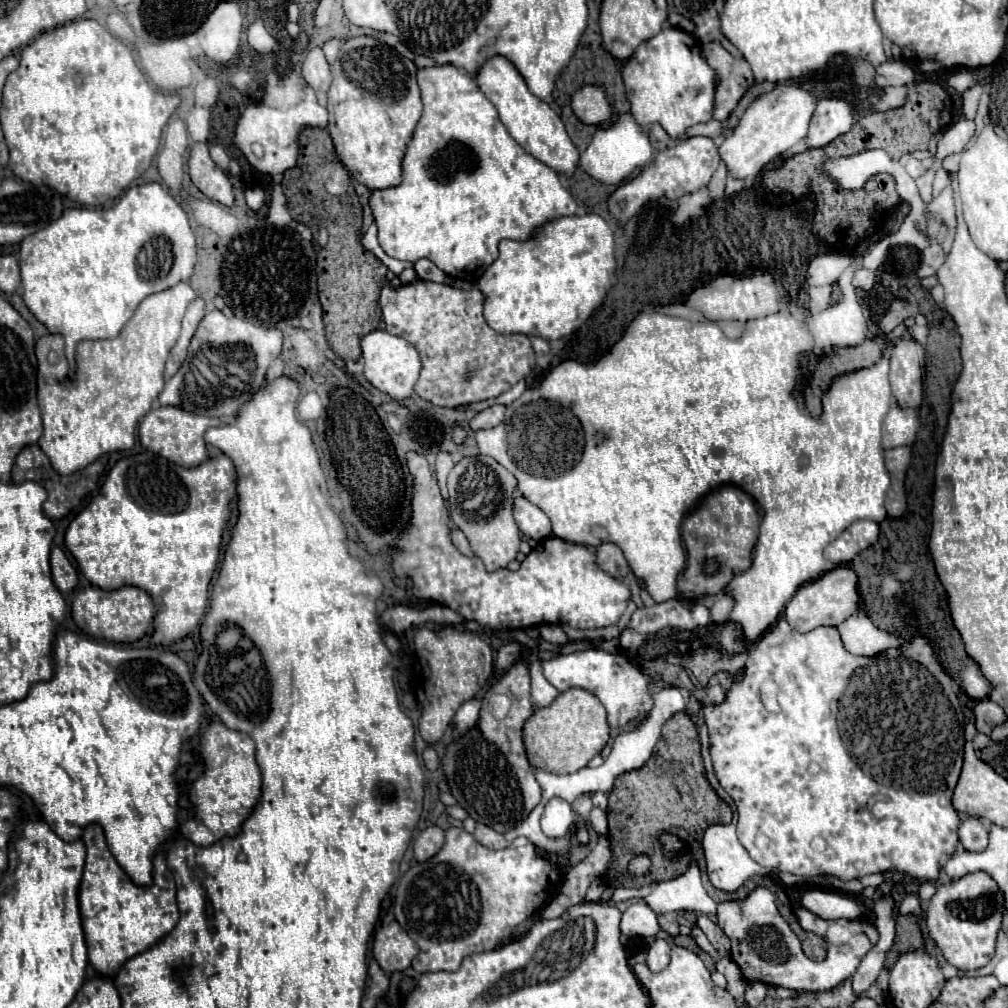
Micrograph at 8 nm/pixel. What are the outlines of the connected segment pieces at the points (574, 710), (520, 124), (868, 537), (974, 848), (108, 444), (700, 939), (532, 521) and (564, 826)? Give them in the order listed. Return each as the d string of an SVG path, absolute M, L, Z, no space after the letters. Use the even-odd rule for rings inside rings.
M580 688L562 692L554 704L534 710L534 714L524 722L524 746L530 764L552 774L578 772L602 752L608 738L610 726L606 724L606 710L596 696Z
M502 56L490 58L480 68L476 82L482 88L482 92L490 98L490 102L498 108L498 114L502 116L502 124L506 124L506 130L510 132L510 136L514 136L514 140L518 140L518 144L522 144L522 148L526 148L526 152L530 152L534 158L542 160L542 164L556 170L558 174L564 174L564 176L574 174L580 152L576 150L570 136L566 134L566 128L564 128L560 116L544 100L540 100L532 92L528 92L524 78L518 74L518 70L514 68L514 64L510 60L502 58Z
M858 520L842 536L838 536L834 542L830 542L824 550L824 558L834 564L848 564L858 552L866 550L878 540L880 528L872 520Z
M966 818L958 828L960 842L970 852L982 852L988 844L988 832L978 818Z
M180 282L174 288L168 288L164 292L152 294L134 312L130 322L124 326L124 330L112 338L112 340L86 340L80 342L76 348L76 360L78 370L74 374L74 380L70 384L64 384L62 380L70 376L68 360L64 356L64 344L62 338L56 334L48 334L36 342L36 356L38 356L38 406L44 420L44 432L38 440L44 454L50 458L52 468L58 474L72 474L80 468L86 468L96 458L108 452L116 450L130 450L136 442L136 426L146 412L150 412L152 400L162 392L164 388L164 364L168 360L168 354L172 346L178 340L180 334L180 322L182 316L194 300L196 292L190 288L188 282Z
M694 926L694 928L692 928L692 934L690 934L690 936L694 938L694 942L696 942L696 944L698 944L698 946L700 946L704 952L708 952L712 958L718 958L716 950L712 948L712 944L708 942L708 938L704 936L704 932L702 932L698 926Z
M518 496L514 500L514 520L520 528L520 532L532 540L546 540L550 530L550 518L532 502L528 502L524 496Z
M552 798L544 812L542 812L542 818L540 818L540 826L542 826L542 832L548 836L548 838L560 838L564 836L566 832L572 830L572 824L578 824L578 842L580 844L586 844L588 842L588 830L582 822L582 818L578 818L572 810L572 806L562 800L562 798Z

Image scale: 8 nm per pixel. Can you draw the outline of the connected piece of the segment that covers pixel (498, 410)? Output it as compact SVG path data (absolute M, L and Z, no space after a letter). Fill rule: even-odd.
M492 404L488 406L486 410L478 412L472 420L470 420L470 428L476 432L476 430L482 430L482 428L494 428L498 426L502 420L504 420L504 412L506 412L506 406L504 404Z

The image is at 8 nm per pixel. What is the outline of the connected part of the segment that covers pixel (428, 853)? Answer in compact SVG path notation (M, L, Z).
M430 826L418 834L414 840L414 858L418 862L424 862L432 858L444 844L444 830L438 826Z

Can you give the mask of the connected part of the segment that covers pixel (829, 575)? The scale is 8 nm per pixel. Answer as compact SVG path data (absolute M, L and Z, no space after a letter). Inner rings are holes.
M834 568L820 576L814 582L808 582L798 588L798 592L792 596L792 600L784 608L784 616L792 630L806 634L818 626L838 626L842 620L858 612L860 594L858 594L858 576L850 568Z

